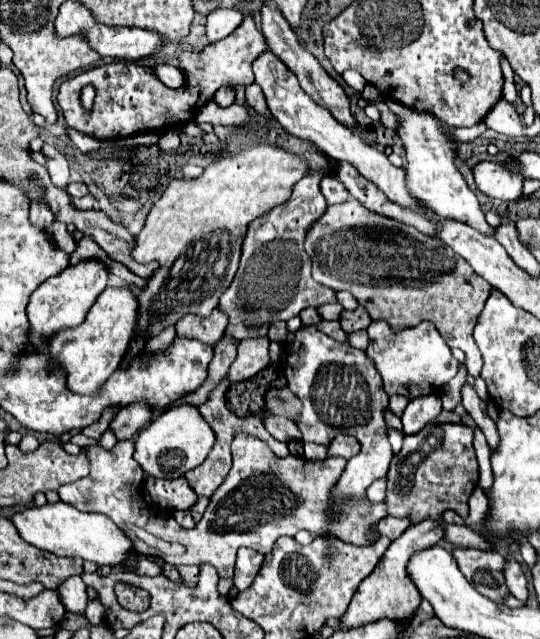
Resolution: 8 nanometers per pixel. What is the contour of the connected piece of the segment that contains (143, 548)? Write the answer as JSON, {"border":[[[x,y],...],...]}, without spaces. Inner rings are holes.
{"border":[[[237,433],[233,439],[233,467],[225,481],[211,495],[209,507],[203,519],[195,525],[195,529],[183,529],[171,515],[161,515],[159,511],[147,511],[143,497],[137,491],[137,479],[145,479],[141,467],[137,465],[133,451],[133,439],[117,441],[111,451],[99,446],[87,446],[87,457],[90,462],[90,473],[85,479],[73,481],[69,485],[61,485],[59,497],[61,501],[77,507],[79,511],[95,511],[113,519],[113,523],[125,531],[125,535],[133,541],[133,547],[141,555],[159,557],[171,565],[213,565],[219,577],[233,577],[235,555],[239,547],[249,547],[257,553],[267,555],[273,549],[273,543],[281,535],[293,537],[297,531],[307,529],[313,535],[330,533],[337,535],[345,543],[353,545],[369,545],[371,525],[387,515],[385,501],[380,504],[371,503],[367,497],[363,499],[345,499],[340,512],[326,512],[329,507],[329,491],[337,483],[343,473],[343,465],[347,463],[343,457],[329,457],[325,461],[303,461],[303,475],[279,475],[285,467],[283,459],[269,451],[267,443],[247,433]],[[329,513],[337,513],[333,521],[329,521]],[[127,523],[139,529],[145,529],[153,537],[173,545],[183,547],[179,555],[167,555],[155,547],[147,547],[147,543],[139,541],[131,531],[127,531]]]}

